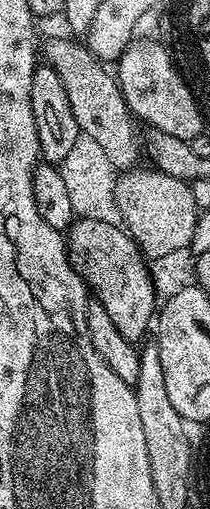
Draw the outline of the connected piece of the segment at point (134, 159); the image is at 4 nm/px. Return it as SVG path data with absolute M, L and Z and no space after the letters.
M65 37L48 39L41 47L40 54L45 65L51 66L64 83L64 92L68 95L68 104L72 104L72 116L76 116L79 131L104 148L115 171L125 172L137 167L138 157L143 157L144 146L140 141L136 119L124 100L117 77L111 71L110 74L106 71L109 69L102 59L97 58L85 44L73 37Z

